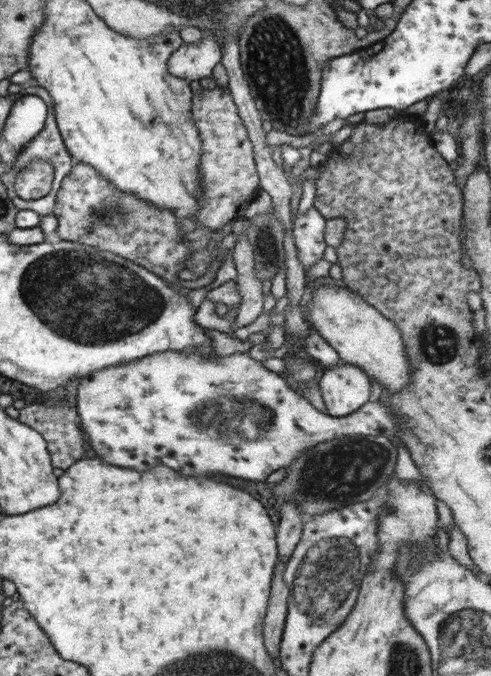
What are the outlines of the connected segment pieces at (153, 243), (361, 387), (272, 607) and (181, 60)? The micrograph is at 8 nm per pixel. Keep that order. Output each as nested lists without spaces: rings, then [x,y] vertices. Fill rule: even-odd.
[[[78,163],[69,176],[60,185],[56,195],[53,215],[57,218],[56,239],[68,240],[117,254],[126,261],[150,269],[163,280],[178,282],[178,272],[184,270],[190,257],[189,240],[181,232],[181,220],[172,214],[170,209],[160,210],[154,204],[146,204],[144,200],[136,200],[136,196],[116,190],[109,180],[99,174],[89,164]]]
[[[346,361],[326,368],[317,385],[333,417],[348,416],[370,400],[370,378],[359,366]]]
[[[283,560],[274,572],[270,604],[268,604],[268,612],[266,612],[263,620],[263,641],[265,649],[272,658],[279,657],[280,643],[288,610],[288,598],[291,597],[291,589],[282,580],[284,566],[286,566],[286,562]]]
[[[205,34],[200,44],[183,43],[167,62],[170,74],[181,79],[200,81],[212,76],[212,69],[222,58],[221,44],[214,35]]]

